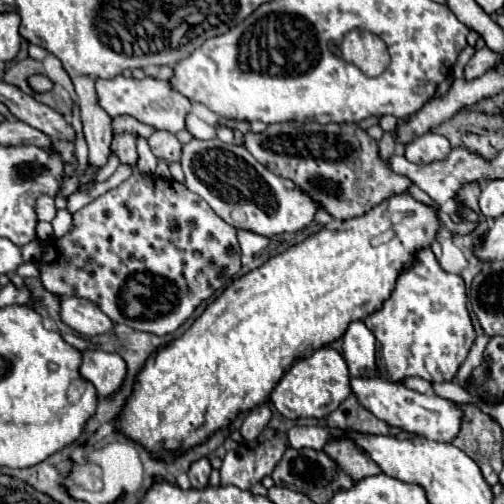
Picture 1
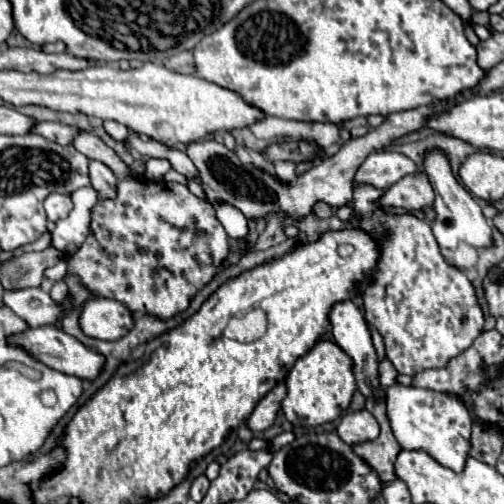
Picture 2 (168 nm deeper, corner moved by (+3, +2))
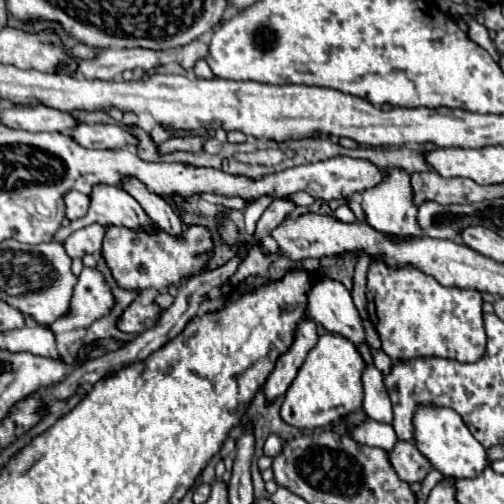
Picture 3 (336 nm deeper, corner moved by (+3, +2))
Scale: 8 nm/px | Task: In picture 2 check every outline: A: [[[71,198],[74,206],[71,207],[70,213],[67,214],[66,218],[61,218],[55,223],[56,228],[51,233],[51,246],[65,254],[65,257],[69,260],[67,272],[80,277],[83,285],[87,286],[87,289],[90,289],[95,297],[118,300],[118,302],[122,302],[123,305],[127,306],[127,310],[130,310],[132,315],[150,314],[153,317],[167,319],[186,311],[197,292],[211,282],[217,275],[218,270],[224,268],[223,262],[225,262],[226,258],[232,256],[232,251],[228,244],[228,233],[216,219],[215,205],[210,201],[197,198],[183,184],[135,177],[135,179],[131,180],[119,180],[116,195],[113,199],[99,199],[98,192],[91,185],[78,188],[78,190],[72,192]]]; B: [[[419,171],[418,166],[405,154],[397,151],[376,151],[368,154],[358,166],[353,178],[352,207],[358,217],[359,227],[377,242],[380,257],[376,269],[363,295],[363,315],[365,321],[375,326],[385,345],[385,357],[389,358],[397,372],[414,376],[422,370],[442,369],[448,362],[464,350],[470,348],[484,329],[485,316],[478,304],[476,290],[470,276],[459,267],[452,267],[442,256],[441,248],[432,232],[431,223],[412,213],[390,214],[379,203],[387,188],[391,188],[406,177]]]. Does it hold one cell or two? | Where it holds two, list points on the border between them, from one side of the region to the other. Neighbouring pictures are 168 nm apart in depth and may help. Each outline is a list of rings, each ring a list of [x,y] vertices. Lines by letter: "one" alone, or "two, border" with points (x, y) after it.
A: two, border (99, 199), (90, 210), (89, 233), (68, 258)
B: two, border (354, 188), (365, 186), (384, 190)

